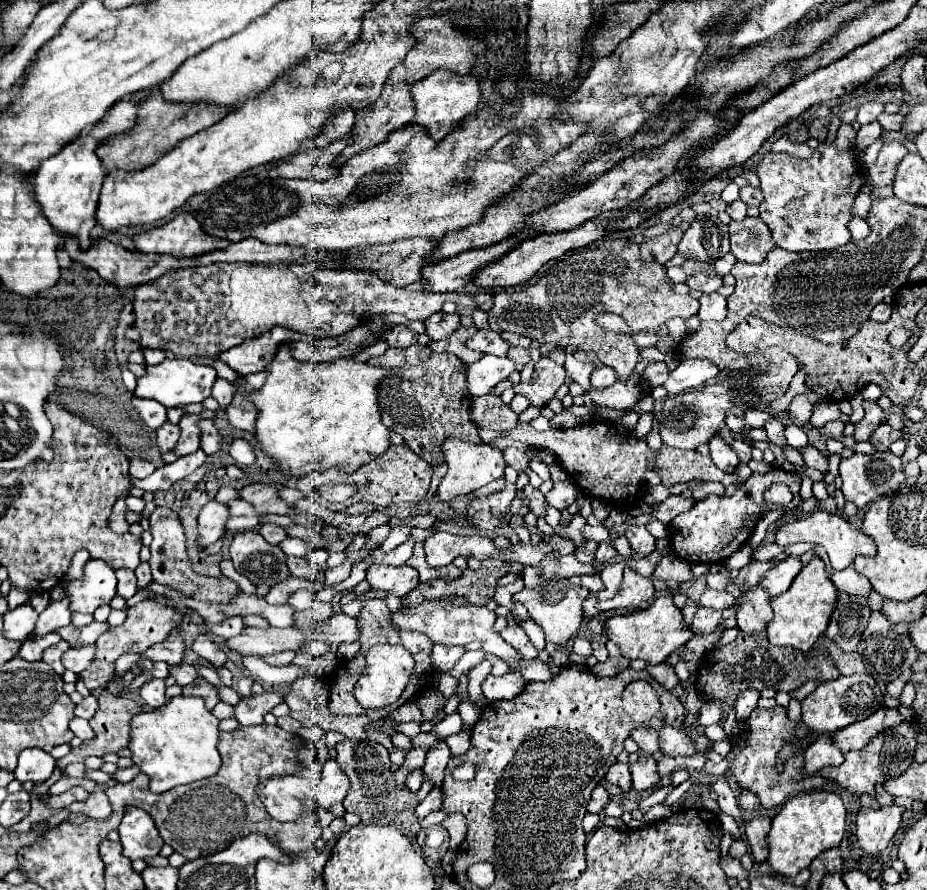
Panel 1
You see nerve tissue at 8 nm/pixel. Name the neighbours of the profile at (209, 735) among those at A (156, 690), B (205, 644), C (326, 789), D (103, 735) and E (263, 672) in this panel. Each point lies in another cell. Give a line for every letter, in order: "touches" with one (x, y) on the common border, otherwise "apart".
A: touches (159, 706)
B: apart
C: apart
D: touches (130, 727)
E: apart

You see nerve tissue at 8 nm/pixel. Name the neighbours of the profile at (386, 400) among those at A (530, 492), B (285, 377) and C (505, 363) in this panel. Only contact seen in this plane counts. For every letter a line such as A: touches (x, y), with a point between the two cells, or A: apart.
A: apart
B: touches (377, 392)
C: touches (466, 382)

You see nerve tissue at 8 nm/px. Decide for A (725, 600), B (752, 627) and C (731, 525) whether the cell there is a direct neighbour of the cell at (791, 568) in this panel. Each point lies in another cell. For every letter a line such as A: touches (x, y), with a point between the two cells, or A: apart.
A: apart
B: touches (766, 590)
C: apart

